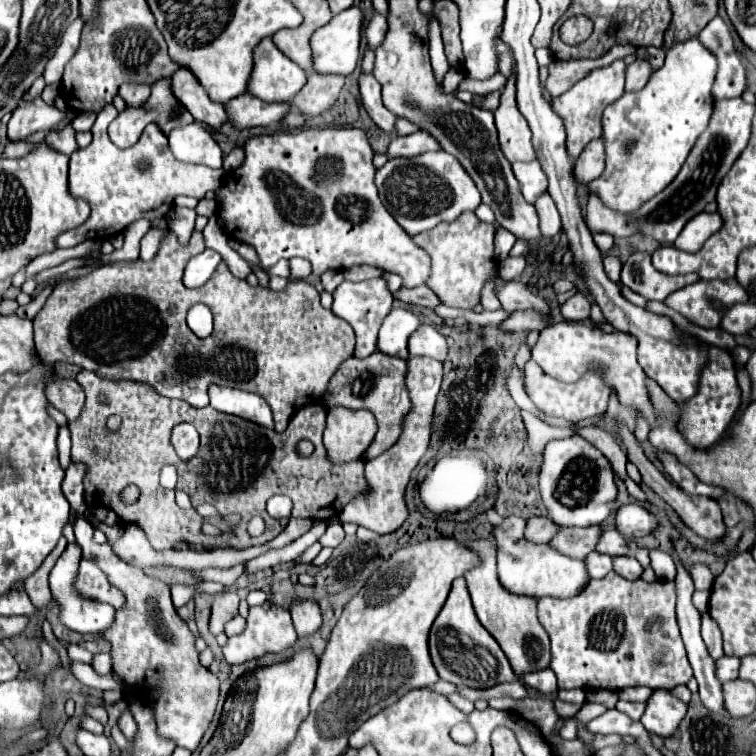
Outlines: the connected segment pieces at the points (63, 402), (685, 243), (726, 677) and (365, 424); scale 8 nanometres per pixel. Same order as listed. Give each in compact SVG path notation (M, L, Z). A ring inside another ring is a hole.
M46 378L46 398L52 406L56 406L62 414L66 414L68 422L76 420L84 406L84 392L80 392L80 386L74 380L50 380Z
M700 212L680 232L674 246L684 252L696 252L704 245L704 242L715 232L722 228L722 218L718 212Z
M722 656L716 660L716 674L722 682L730 682L738 678L738 668L740 668L740 658L734 656Z
M336 406L328 410L324 446L334 462L350 462L374 440L376 418L368 410Z

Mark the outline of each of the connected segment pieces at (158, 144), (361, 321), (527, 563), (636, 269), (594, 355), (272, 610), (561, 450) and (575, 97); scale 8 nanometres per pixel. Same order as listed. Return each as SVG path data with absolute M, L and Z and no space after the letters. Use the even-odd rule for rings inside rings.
M114 104L104 106L92 126L92 142L86 148L78 148L70 156L70 194L88 200L92 214L84 222L84 226L78 226L58 238L60 248L78 246L86 238L106 238L106 234L114 236L140 218L146 218L150 222L160 220L170 212L176 196L194 196L200 200L206 196L206 192L214 192L224 184L226 172L222 168L212 170L208 166L176 162L168 148L166 134L156 124L148 124L134 146L120 150L108 136L108 124L116 116L118 110L114 108ZM140 160L148 162L146 172L140 172L136 168L136 162Z
M372 278L372 280L362 280L362 282L346 282L344 280L334 290L332 312L336 316L344 318L354 328L354 332L356 332L354 356L356 358L366 358L372 352L376 352L376 336L378 336L384 316L388 316L388 312L392 310L392 304L394 304L394 296L382 278Z
M518 516L504 518L502 526L494 528L496 546L498 546L498 578L502 586L510 592L524 596L554 596L554 598L570 598L576 596L584 584L588 584L590 576L584 568L584 560L572 560L562 552L556 552L550 544L532 544L524 536L526 520Z
M632 252L622 268L622 284L648 300L664 300L696 280L699 280L696 272L682 276L660 274L652 266L648 252Z
M589 319L586 322L563 320L540 332L540 338L532 348L532 360L538 362L542 370L548 372L552 378L562 382L576 382L590 366L590 362L598 362L600 366L604 366L604 380L616 390L620 402L630 404L634 410L640 410L650 426L654 426L654 410L644 386L646 374L636 360L636 344L638 342L632 334L600 332L598 328L591 326Z
M264 602L262 606L250 608L244 632L238 636L230 636L222 650L224 650L224 658L230 664L240 664L240 662L246 662L250 658L258 658L266 652L282 652L286 646L294 644L296 638L298 636L296 636L294 624L290 620L290 612L282 606L270 606L270 602Z
M572 436L546 444L540 470L540 492L548 516L558 526L594 526L602 524L612 514L618 486L610 460L582 436Z
M616 60L610 66L604 66L604 68L598 68L598 70L590 72L586 78L582 78L568 92L564 92L564 94L560 94L558 98L552 100L552 108L564 120L566 134L568 134L566 146L568 146L568 154L572 158L578 158L580 152L584 150L584 146L590 140L602 136L600 116L602 116L602 112L608 104L616 102L624 94L624 82L626 82L626 64L624 64L624 60Z

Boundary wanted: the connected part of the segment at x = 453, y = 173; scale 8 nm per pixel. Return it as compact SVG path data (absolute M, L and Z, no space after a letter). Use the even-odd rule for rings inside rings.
M426 152L414 158L390 158L376 172L376 186L386 210L410 236L434 228L440 222L452 222L464 211L475 211L481 203L474 180L448 152Z

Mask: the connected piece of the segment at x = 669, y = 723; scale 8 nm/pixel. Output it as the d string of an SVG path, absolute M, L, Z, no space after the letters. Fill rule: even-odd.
M654 690L650 700L646 702L642 724L648 732L654 732L665 739L674 734L684 714L686 714L684 702L674 698L668 690Z

